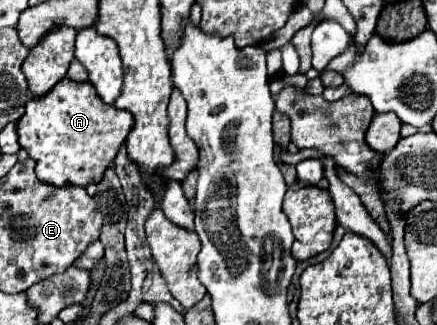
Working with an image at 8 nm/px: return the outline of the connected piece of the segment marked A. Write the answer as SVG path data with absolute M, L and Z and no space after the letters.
M62 78L48 94L30 98L24 116L16 122L20 146L36 160L36 176L54 186L100 182L132 124L134 118L128 110L104 104L90 82L74 82L70 78Z

